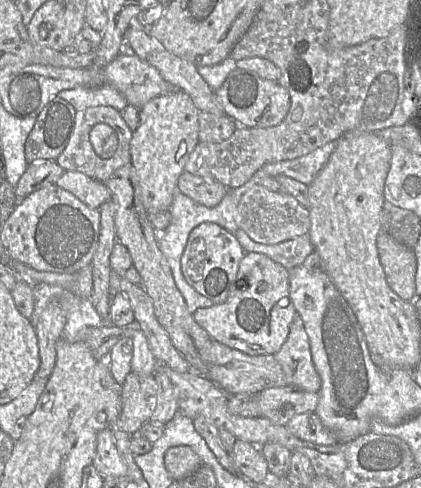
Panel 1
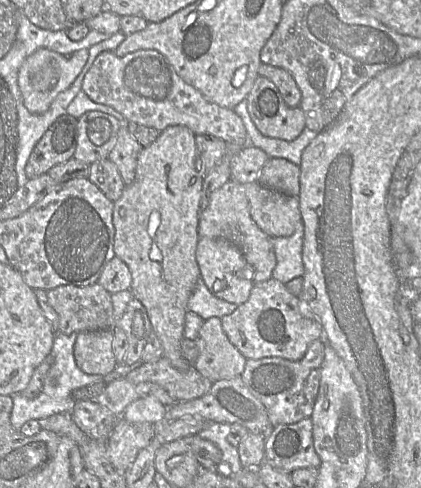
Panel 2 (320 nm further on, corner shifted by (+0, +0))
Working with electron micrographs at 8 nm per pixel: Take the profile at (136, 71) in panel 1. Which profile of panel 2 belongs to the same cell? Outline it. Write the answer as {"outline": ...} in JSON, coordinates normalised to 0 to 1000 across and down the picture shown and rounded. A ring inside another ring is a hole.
{"outline":[[[328,102],[283,117],[268,105],[238,109],[204,150],[195,180],[219,207],[254,215],[280,227],[297,242],[297,250],[368,262],[385,270],[404,258],[439,258],[463,277],[499,277],[532,287],[544,299],[594,297],[594,279],[572,240],[551,223],[525,219],[496,207],[473,184],[442,170],[416,145],[409,131],[371,102]]]}

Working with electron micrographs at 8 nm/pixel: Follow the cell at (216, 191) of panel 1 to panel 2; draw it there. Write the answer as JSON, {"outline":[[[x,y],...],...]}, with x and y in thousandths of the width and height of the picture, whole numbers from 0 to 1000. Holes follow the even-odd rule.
{"outline":[[[606,299],[570,307],[549,330],[549,369],[572,377],[615,371],[618,355],[644,324]]]}

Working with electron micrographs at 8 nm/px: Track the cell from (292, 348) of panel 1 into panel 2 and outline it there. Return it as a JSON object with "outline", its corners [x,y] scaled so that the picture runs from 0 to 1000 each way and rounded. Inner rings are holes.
{"outline":[[[746,697],[717,736],[689,740],[663,732],[587,736],[572,777],[594,803],[627,830],[646,871],[698,869],[736,857],[760,791],[772,697]]]}

